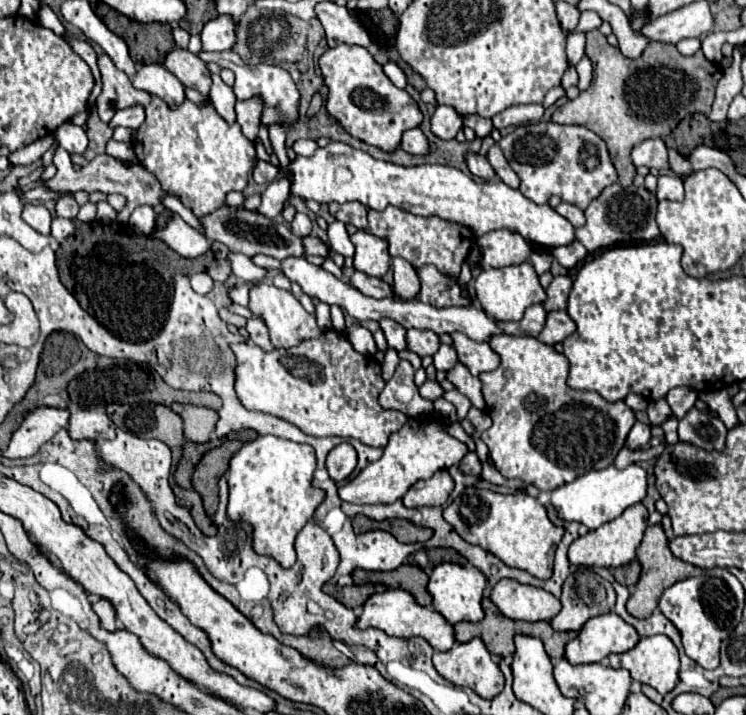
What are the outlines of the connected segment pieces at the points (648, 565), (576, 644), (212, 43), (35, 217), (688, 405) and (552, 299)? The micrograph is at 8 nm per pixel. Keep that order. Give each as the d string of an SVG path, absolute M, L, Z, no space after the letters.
M657 524L657 526L649 526L643 540L641 540L641 546L637 548L637 560L641 564L641 578L635 586L635 592L631 594L631 598L627 600L627 612L635 618L649 618L651 612L657 608L657 602L659 602L659 596L663 594L665 588L673 586L675 582L679 580L685 580L685 578L691 578L691 576L699 576L701 570L693 564L687 564L679 558L675 558L667 546L667 538L663 534L663 528Z
M615 612L589 618L579 634L567 642L565 660L571 664L603 662L609 654L621 654L631 650L639 640L635 628L631 628Z
M221 14L205 24L201 40L203 40L203 50L207 52L231 50L237 44L237 22L231 16Z
M27 204L23 206L23 212L21 212L21 218L33 228L37 230L39 234L49 234L49 226L51 226L51 214L45 206L41 204Z
M673 388L669 394L667 394L667 404L671 406L673 410L673 416L677 420L681 420L693 406L695 406L695 400L697 400L697 392L691 390L691 388Z
M555 276L551 286L547 288L547 300L543 302L543 308L547 312L565 310L569 292L571 292L571 278L569 276Z

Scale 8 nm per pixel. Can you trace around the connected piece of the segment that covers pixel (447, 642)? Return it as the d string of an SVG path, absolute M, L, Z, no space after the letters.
M385 590L379 594L373 594L367 598L367 602L363 604L363 612L355 622L357 628L367 630L367 628L379 628L389 636L395 638L413 638L413 636L421 636L425 638L435 650L449 650L455 644L455 636L453 636L453 626L447 624L443 620L443 616L439 616L435 610L431 608L423 608L419 606L413 596L405 590Z

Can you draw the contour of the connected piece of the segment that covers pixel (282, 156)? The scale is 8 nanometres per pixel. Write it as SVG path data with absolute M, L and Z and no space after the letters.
M279 123L270 125L269 138L272 144L273 151L279 159L280 166L282 168L286 168L290 162L285 148L286 128Z

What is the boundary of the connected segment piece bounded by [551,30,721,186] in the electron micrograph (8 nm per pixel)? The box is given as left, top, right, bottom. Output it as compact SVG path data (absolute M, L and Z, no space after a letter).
M599 30L587 32L585 56L593 64L591 86L575 100L559 106L551 120L557 124L581 124L599 134L611 152L619 184L631 186L637 174L631 162L633 146L647 138L669 136L687 114L701 112L707 116L721 72L715 64L707 62L701 50L693 56L683 56L673 44L649 44L641 58L629 60L619 48L609 46Z

